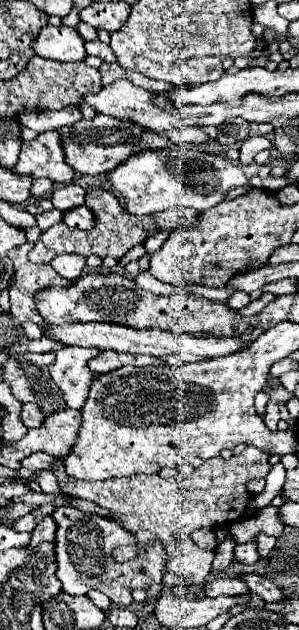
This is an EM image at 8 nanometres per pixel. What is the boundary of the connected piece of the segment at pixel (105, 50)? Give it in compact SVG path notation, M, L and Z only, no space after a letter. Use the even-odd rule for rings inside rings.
M90 41L90 43L86 43L86 53L88 55L96 55L96 57L100 57L106 63L114 63L116 61L116 55L112 53L110 45L106 45L102 41Z

